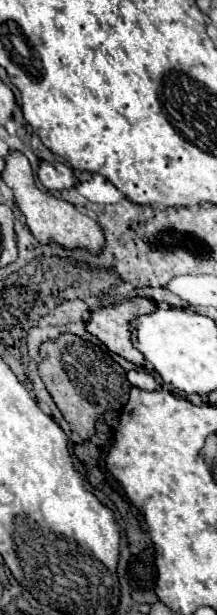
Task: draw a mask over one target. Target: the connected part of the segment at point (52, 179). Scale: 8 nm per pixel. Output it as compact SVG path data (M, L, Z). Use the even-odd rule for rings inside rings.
M40 163L40 171L38 177L42 181L42 185L50 191L62 191L62 189L70 189L76 185L76 177L72 173L72 169L64 163Z

